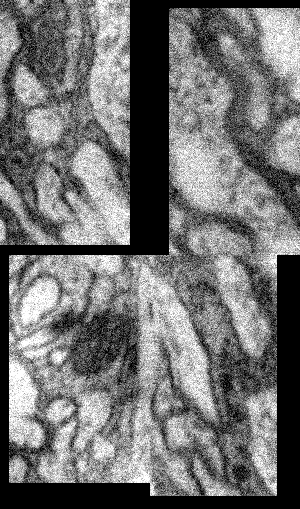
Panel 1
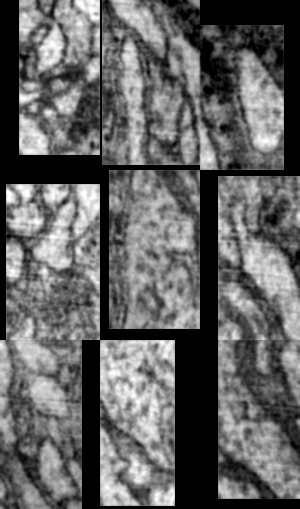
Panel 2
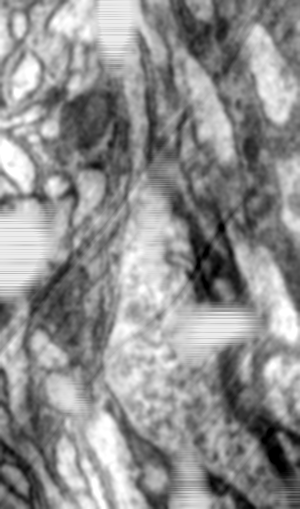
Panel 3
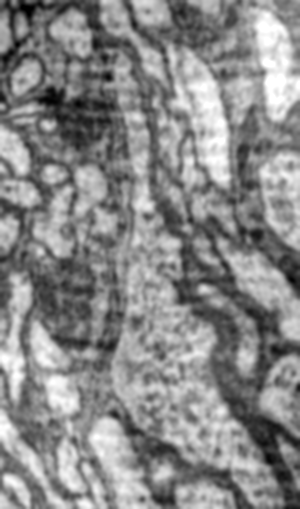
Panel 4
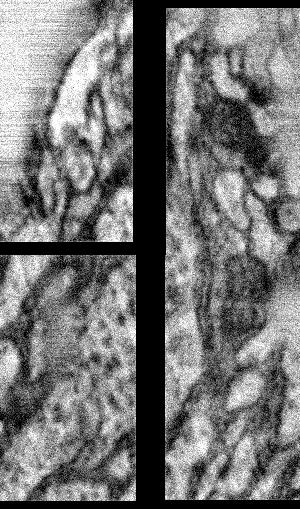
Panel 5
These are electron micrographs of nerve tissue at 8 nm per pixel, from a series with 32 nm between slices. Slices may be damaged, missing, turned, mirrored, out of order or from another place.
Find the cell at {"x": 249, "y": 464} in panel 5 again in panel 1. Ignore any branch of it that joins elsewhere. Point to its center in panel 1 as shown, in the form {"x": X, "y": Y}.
{"x": 47, "y": 182}

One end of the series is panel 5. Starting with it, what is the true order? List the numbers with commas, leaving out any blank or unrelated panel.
5, 2, 3, 4, 1

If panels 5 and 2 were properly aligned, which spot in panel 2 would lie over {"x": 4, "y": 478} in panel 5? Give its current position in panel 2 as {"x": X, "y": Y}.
{"x": 297, "y": 476}

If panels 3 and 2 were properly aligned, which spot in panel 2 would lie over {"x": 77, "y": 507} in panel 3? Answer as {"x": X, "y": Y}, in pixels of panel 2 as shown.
{"x": 62, "y": 508}

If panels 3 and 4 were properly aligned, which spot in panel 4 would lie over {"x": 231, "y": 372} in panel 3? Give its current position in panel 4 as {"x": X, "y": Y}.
{"x": 231, "y": 368}

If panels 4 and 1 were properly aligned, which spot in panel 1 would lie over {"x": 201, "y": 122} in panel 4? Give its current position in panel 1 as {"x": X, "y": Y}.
{"x": 176, "y": 343}

